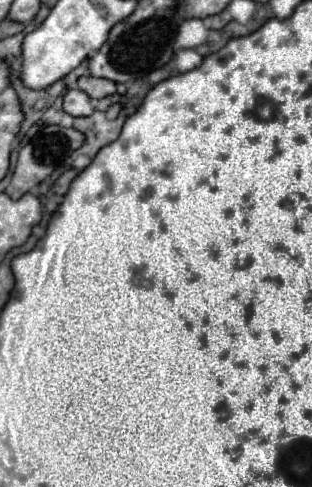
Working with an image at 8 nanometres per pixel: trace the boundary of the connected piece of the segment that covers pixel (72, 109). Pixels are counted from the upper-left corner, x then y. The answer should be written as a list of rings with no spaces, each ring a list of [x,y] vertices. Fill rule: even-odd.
[[[68,90],[64,96],[64,112],[70,116],[90,116],[94,112],[94,102],[82,90]]]

